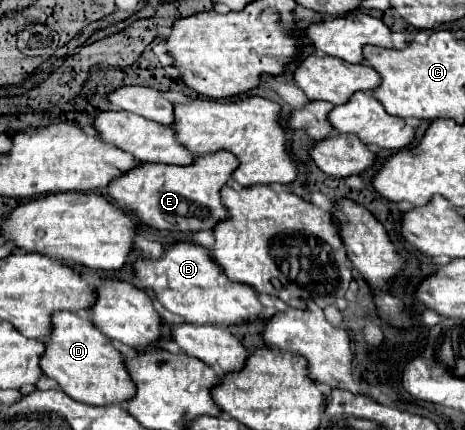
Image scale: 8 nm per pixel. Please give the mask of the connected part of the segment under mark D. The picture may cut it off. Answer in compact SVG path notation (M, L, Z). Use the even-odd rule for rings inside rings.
M58 311L52 317L52 335L46 341L46 355L40 359L46 377L52 377L76 401L86 405L118 405L136 395L136 385L126 371L122 353L104 337L94 323L80 313Z

